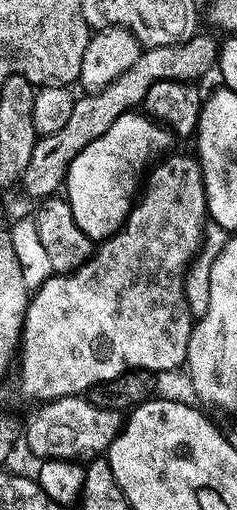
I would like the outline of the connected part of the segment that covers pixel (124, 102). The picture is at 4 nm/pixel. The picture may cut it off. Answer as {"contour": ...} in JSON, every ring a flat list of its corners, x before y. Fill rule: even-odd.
{"contour":[[200,34,194,36,189,42,178,44,175,48,149,48,140,55,139,60,117,82,113,82,105,90,92,92,76,99,73,106,73,116,66,127,52,136,42,137,33,150,32,161,29,162,28,169,25,170,21,179,21,188,28,192,35,199,35,202,50,200,56,195,55,192,64,187,67,175,70,172,71,163,97,138,105,138,109,134,109,129,113,127,113,122,122,116,130,116,136,110,142,109,145,98,157,82,188,82,202,81,202,76,207,76,210,72,216,71,219,63,220,41,214,40,211,36]]}

